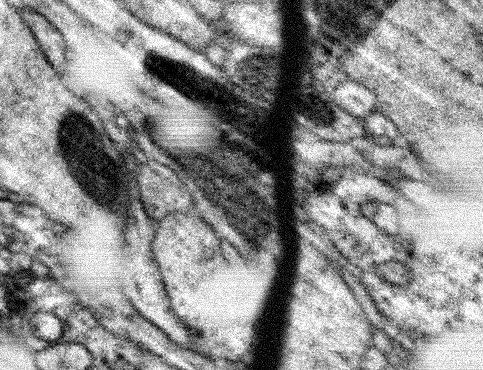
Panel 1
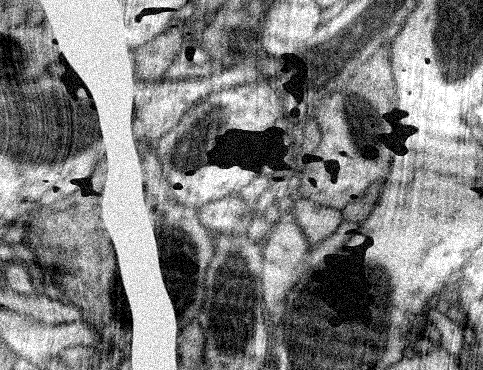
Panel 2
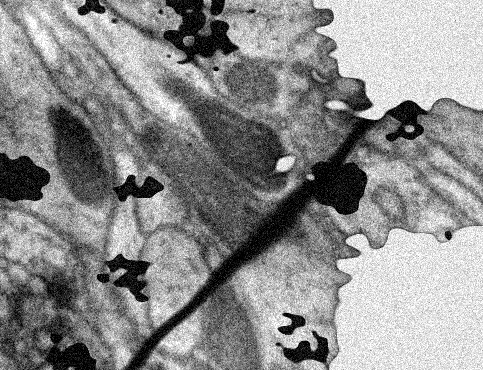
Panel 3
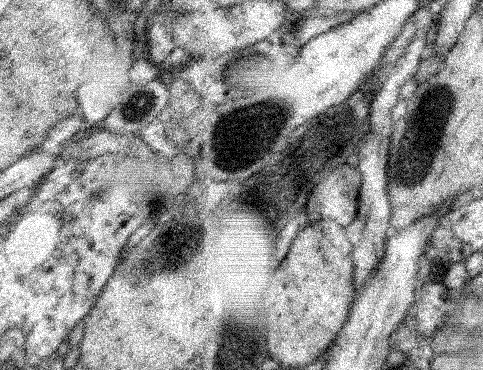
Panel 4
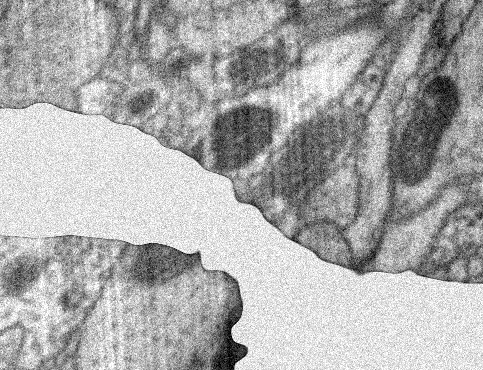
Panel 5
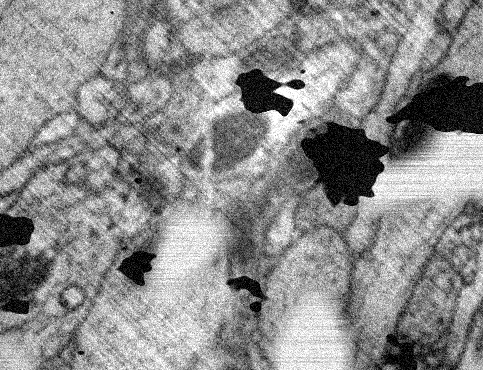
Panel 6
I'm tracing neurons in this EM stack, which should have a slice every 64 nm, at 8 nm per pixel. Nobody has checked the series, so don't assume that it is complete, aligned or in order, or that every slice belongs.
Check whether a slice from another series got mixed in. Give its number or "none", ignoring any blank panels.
2

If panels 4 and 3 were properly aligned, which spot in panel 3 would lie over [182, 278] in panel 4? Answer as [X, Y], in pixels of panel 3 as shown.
[278, 259]

